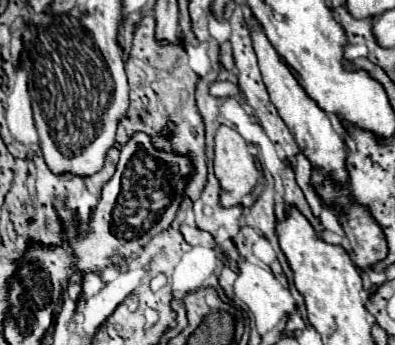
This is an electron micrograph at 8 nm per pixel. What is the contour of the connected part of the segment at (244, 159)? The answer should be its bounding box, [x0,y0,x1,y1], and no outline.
[215,126,259,206]

